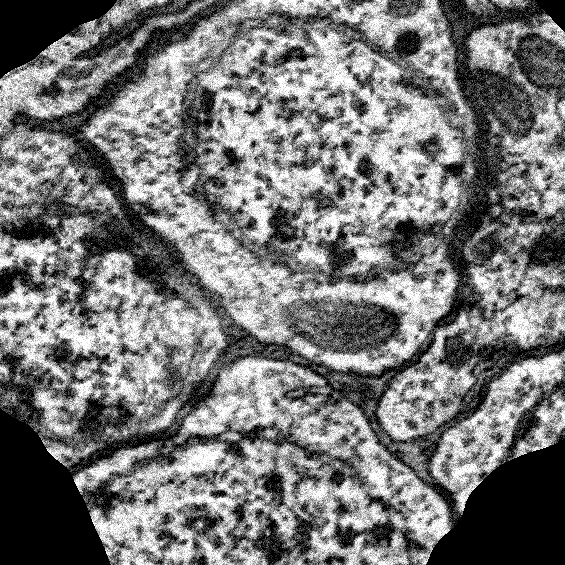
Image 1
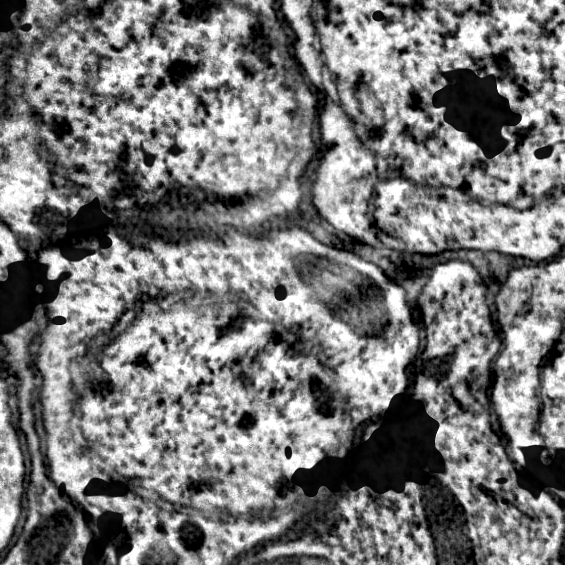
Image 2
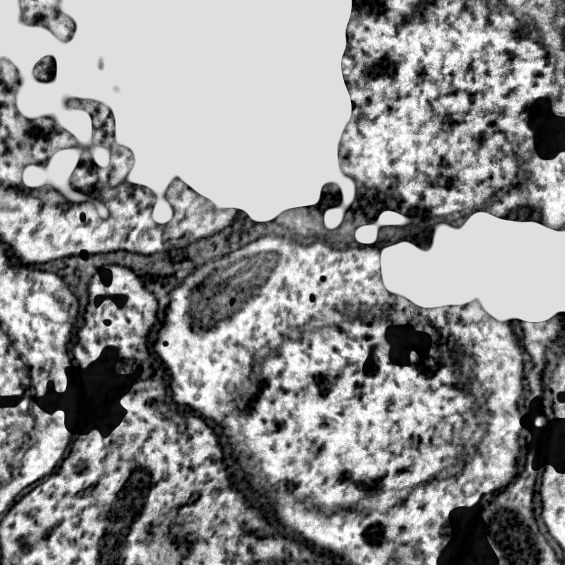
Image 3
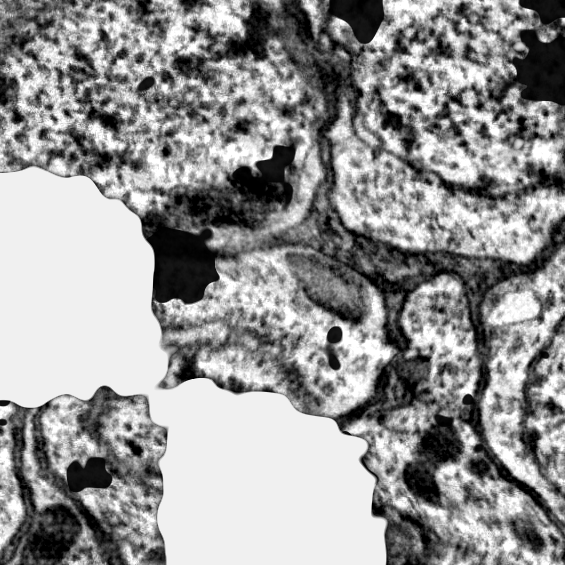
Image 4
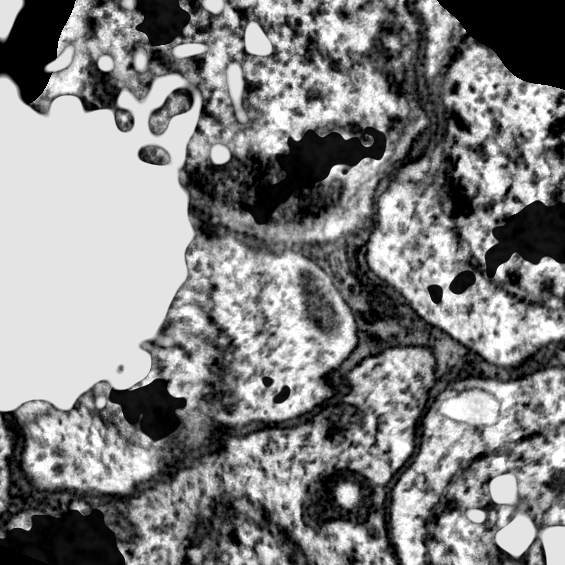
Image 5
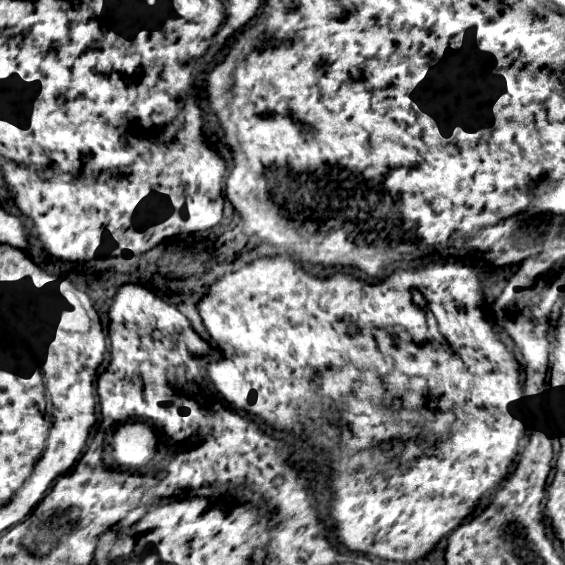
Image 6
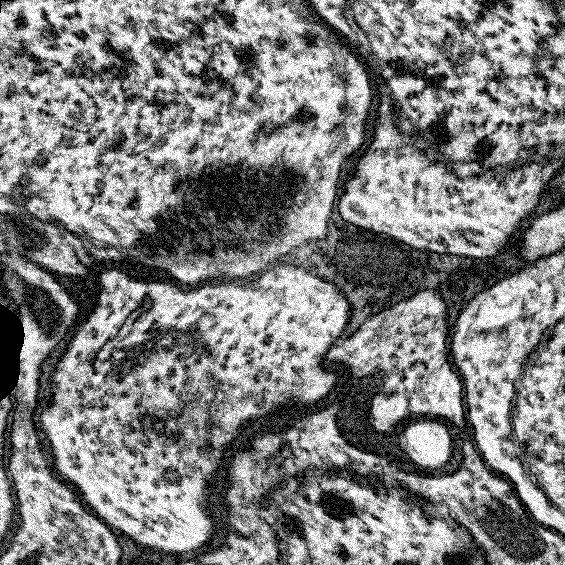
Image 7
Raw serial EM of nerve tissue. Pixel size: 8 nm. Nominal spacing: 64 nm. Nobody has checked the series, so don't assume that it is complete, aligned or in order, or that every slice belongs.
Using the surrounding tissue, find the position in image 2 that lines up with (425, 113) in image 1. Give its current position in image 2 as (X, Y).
(256, 503)

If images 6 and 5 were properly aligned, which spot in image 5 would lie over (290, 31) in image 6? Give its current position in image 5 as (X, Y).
(387, 53)

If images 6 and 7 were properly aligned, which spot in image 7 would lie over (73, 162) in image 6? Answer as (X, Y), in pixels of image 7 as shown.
(491, 162)

